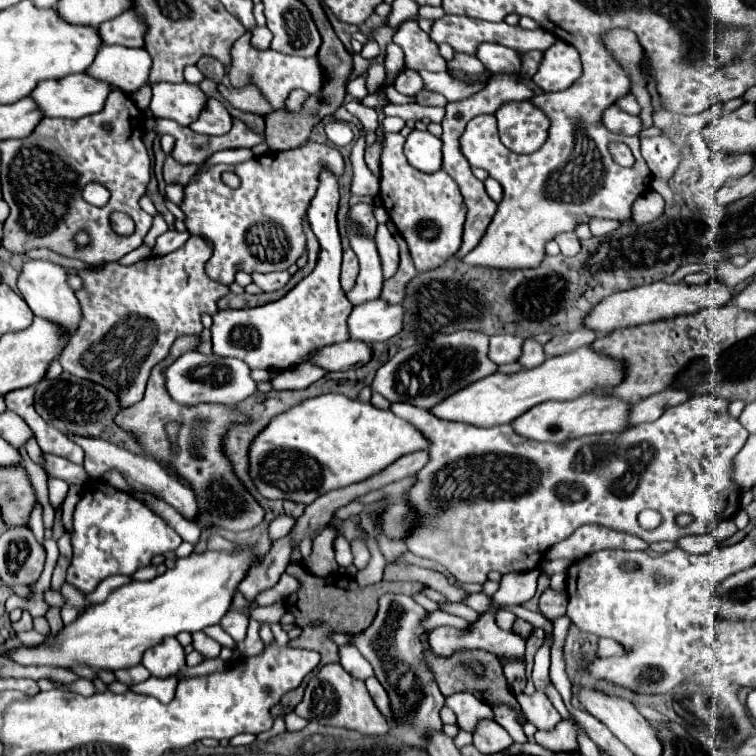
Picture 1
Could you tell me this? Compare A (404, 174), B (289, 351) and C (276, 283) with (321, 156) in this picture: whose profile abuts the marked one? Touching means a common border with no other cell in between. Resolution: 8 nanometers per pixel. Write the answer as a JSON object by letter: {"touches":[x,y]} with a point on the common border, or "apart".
{"A":"apart","B":{"touches":[318,185]},"C":{"touches":[268,271]}}

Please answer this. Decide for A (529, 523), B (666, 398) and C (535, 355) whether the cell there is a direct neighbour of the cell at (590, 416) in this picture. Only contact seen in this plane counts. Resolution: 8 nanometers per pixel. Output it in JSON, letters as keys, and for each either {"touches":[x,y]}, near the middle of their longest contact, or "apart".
{"A":{"touches":[563,442]},"B":{"touches":[628,415]},"C":"apart"}

